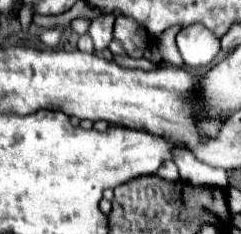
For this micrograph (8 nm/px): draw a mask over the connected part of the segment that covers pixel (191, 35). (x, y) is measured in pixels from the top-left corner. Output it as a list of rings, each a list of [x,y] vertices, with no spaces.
[[[191,25],[177,35],[177,49],[187,67],[199,69],[215,61],[221,51],[221,39],[213,35],[205,25]]]

